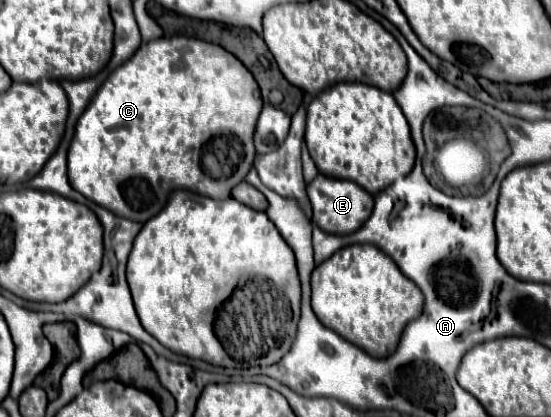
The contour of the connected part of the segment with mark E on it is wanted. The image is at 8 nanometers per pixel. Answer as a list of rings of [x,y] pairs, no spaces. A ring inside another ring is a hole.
[[[318,174],[312,182],[306,184],[306,194],[310,198],[312,212],[314,212],[312,222],[322,230],[328,230],[328,234],[348,234],[348,230],[358,230],[368,220],[368,214],[372,212],[374,196],[352,180],[336,180]]]

